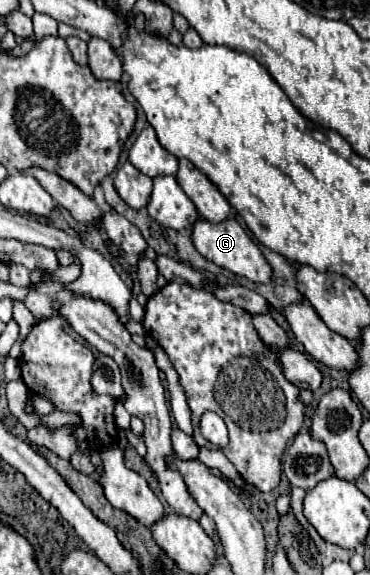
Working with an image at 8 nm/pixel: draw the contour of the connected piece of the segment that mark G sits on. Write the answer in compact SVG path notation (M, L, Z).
M197 219L193 225L193 245L195 249L209 261L213 261L219 267L225 267L241 277L247 277L255 283L267 283L267 279L271 277L271 269L267 267L267 261L263 259L263 253L259 251L259 247L251 241L251 237L245 233L245 229L233 219L225 219L221 223L211 223L205 219Z

